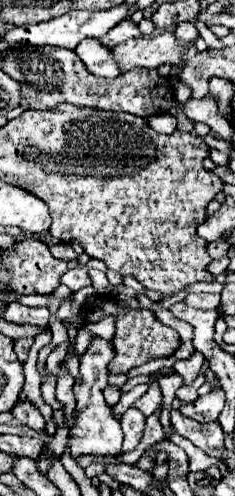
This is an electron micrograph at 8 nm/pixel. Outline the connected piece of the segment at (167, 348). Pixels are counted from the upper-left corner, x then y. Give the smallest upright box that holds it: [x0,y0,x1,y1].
[86,294,180,374]

